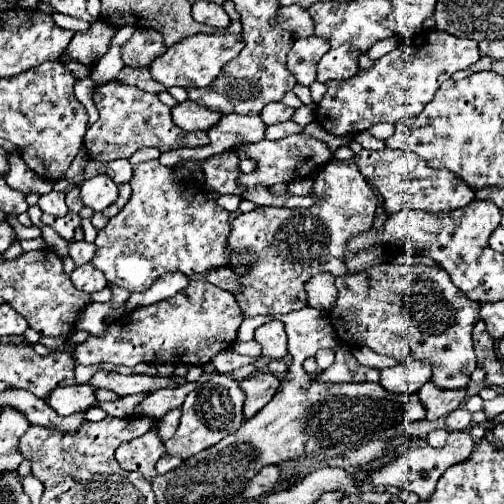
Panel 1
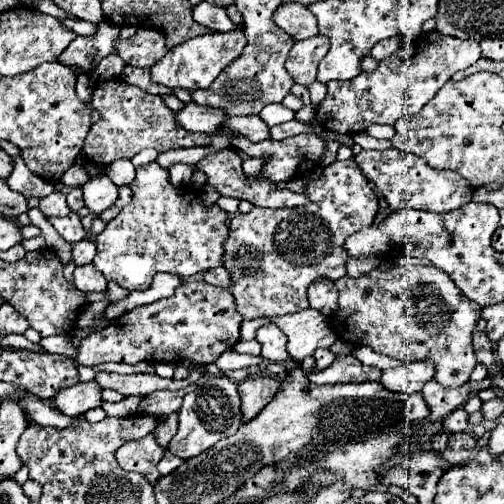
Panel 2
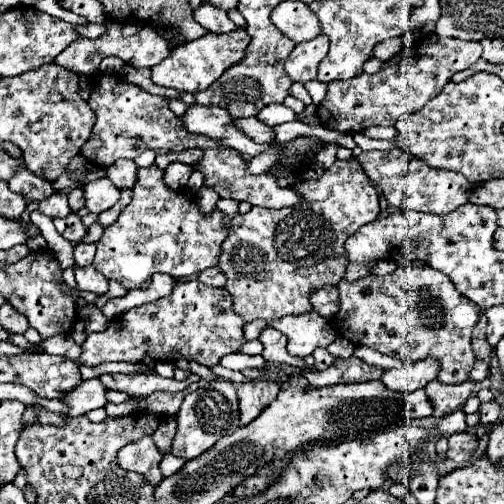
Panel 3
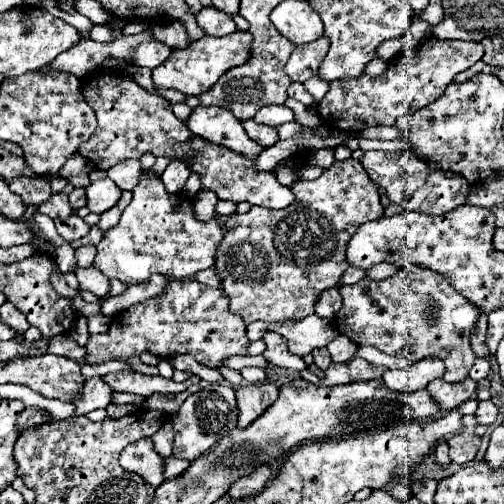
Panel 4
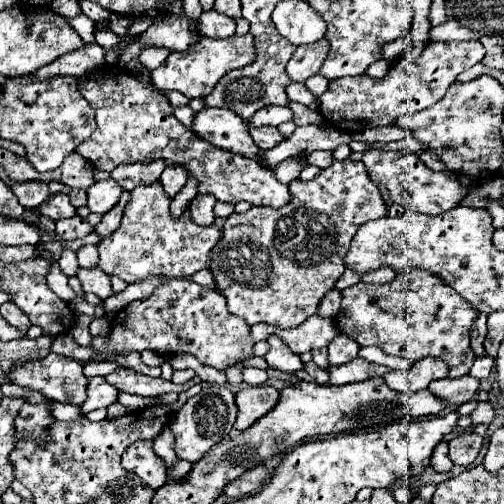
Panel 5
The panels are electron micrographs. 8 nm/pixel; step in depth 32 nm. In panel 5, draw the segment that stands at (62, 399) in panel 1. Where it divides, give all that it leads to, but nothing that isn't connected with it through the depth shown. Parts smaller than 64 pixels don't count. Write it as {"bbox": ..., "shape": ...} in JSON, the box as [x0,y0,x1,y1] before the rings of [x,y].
{"bbox":[80,376,118,414],"shape":[[[100,376],[90,378],[86,400],[84,400],[84,404],[80,404],[80,412],[88,414],[96,408],[106,408],[116,402],[116,396],[118,396],[118,390],[114,386],[110,386],[104,378],[100,378]]]}

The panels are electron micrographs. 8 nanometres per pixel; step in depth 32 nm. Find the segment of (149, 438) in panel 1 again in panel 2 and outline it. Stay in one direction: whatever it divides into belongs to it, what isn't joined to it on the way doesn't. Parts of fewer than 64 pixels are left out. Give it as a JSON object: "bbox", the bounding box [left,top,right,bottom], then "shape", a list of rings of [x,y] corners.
{"bbox":[116,432,166,484],"shape":[[[150,432],[150,434],[142,436],[140,440],[132,440],[124,446],[120,446],[116,452],[116,460],[124,470],[140,472],[150,484],[154,484],[160,476],[156,470],[156,464],[160,462],[164,452],[166,450],[160,448],[160,444],[156,444],[154,432]]]}

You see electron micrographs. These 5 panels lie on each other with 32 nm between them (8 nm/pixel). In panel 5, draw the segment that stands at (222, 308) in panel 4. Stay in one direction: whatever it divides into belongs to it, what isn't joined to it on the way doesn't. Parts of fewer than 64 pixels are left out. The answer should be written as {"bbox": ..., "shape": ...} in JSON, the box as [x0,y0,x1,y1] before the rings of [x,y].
{"bbox":[90,280,254,370],"shape":[[[164,280],[164,284],[156,288],[150,298],[132,302],[122,314],[112,322],[114,334],[96,336],[90,344],[96,354],[106,356],[152,350],[160,356],[172,356],[184,352],[196,356],[198,362],[218,370],[228,368],[234,360],[252,356],[254,340],[248,332],[250,326],[228,312],[224,294],[220,294],[216,288],[200,286],[192,280]]]}

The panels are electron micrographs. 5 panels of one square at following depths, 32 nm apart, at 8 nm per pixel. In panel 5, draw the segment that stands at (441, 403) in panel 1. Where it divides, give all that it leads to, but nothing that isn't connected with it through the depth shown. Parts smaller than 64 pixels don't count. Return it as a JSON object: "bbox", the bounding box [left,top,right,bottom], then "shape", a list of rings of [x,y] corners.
{"bbox":[428,376,480,410],"shape":[[[464,376],[460,380],[434,380],[428,390],[434,396],[440,396],[440,400],[444,400],[448,404],[448,410],[454,410],[456,406],[468,402],[474,398],[474,394],[478,392],[480,382],[472,376]]]}

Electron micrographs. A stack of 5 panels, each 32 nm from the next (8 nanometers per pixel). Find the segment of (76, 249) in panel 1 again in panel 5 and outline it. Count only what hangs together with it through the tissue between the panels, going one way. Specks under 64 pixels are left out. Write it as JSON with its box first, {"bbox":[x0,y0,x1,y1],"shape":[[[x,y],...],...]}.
{"bbox":[76,246,98,268],"shape":[[[82,246],[76,254],[78,254],[78,262],[82,268],[94,268],[98,262],[96,246]]]}

